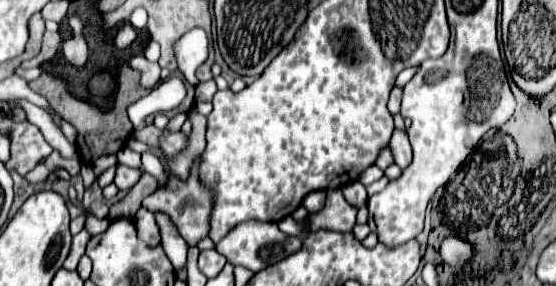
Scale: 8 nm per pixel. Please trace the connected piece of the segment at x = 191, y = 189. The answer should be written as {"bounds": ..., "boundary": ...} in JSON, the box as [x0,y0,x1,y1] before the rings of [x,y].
{"bounds":[141,159,211,245],"boundary":[[[199,159],[193,165],[191,177],[189,181],[181,183],[173,177],[169,177],[169,185],[165,189],[157,189],[151,197],[145,199],[145,203],[141,207],[149,209],[151,213],[165,213],[169,215],[171,223],[177,227],[179,235],[187,241],[187,245],[197,245],[199,239],[207,237],[209,233],[209,211],[211,211],[211,193],[199,183]]]}

